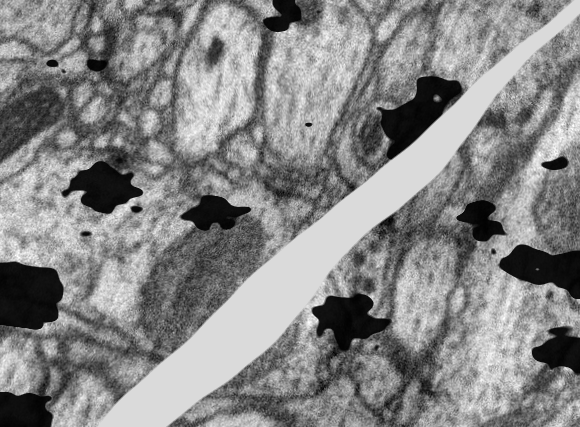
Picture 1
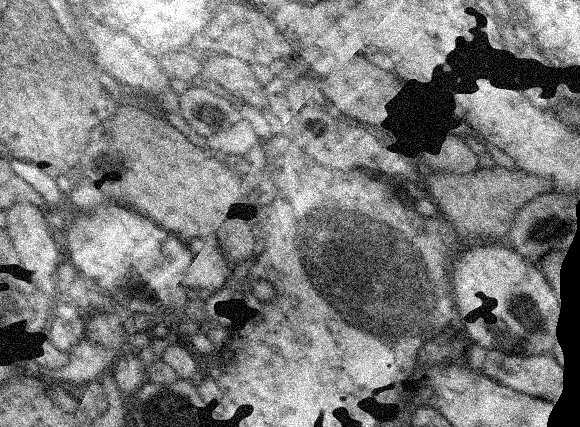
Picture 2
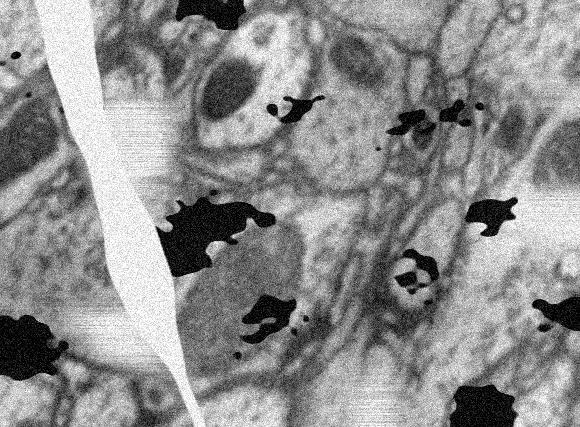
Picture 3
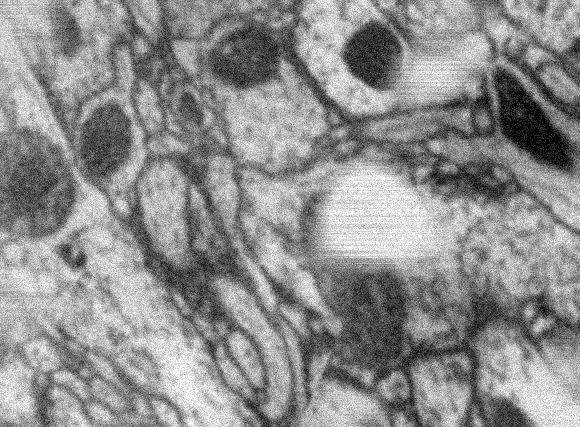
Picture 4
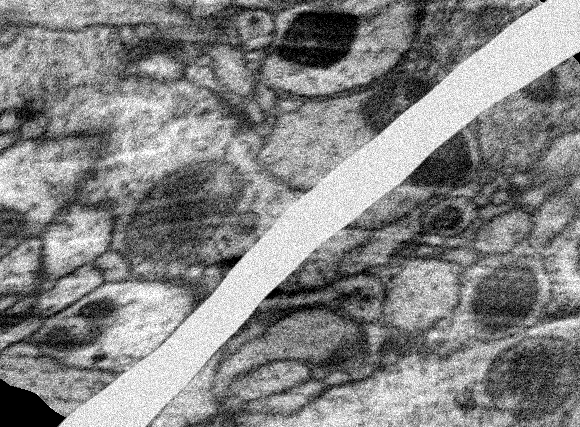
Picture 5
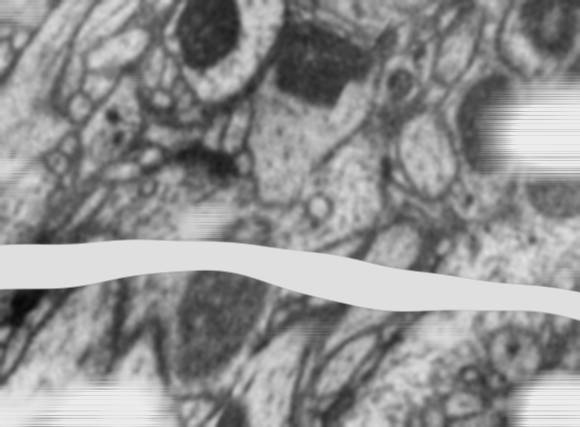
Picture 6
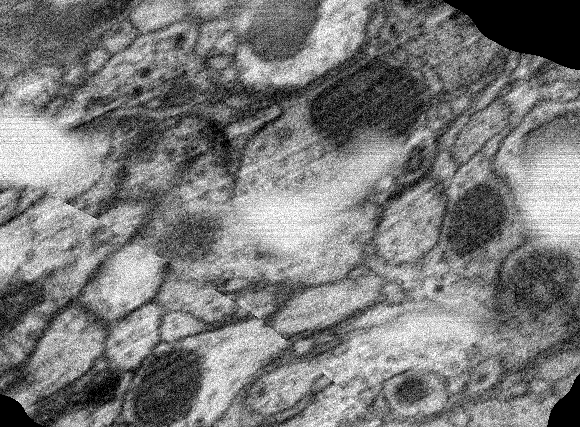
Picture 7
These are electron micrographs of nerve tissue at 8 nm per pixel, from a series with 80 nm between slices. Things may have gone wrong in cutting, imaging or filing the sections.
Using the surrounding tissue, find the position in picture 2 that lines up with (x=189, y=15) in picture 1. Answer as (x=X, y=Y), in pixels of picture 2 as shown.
(x=92, y=285)

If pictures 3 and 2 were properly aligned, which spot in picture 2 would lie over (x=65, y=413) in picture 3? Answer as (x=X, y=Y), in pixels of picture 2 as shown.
(x=443, y=421)

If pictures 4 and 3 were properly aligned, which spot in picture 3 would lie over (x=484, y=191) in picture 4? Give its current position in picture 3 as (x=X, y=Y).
(x=71, y=202)

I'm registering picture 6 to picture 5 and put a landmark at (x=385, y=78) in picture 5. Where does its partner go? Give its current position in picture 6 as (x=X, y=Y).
(x=282, y=34)

